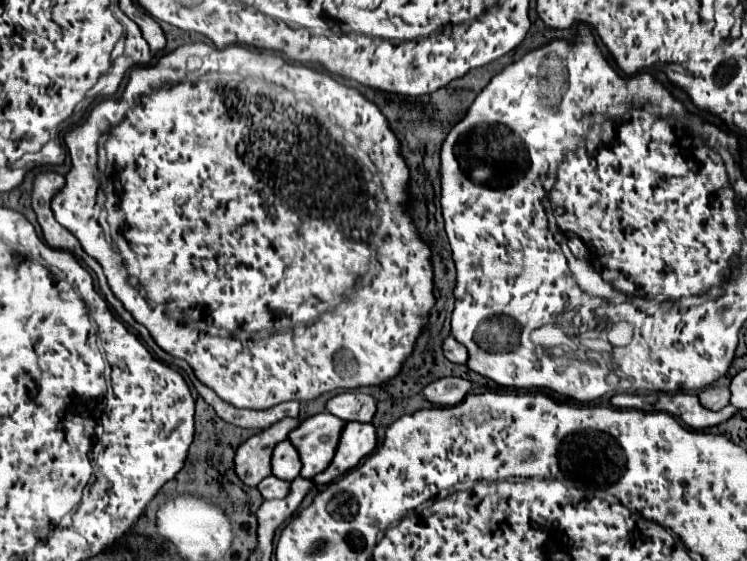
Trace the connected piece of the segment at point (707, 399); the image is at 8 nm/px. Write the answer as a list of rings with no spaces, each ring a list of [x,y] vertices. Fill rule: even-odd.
[[[708,386],[698,394],[698,398],[708,410],[722,410],[730,404],[730,390],[726,386]]]

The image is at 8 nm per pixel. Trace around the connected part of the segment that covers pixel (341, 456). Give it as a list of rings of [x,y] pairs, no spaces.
[[[348,422],[342,432],[342,440],[338,444],[336,456],[330,466],[314,478],[316,484],[330,484],[340,478],[344,472],[352,470],[364,456],[372,454],[378,444],[374,424],[364,422]]]

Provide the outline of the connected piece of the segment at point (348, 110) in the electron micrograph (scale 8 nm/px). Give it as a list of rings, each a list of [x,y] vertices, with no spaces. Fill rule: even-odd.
[[[190,42],[190,44],[182,44],[178,46],[176,50],[164,54],[158,58],[156,66],[140,66],[140,68],[134,68],[130,72],[130,78],[128,78],[128,84],[126,84],[126,90],[120,98],[108,98],[108,100],[102,100],[90,114],[88,114],[88,120],[84,120],[82,124],[74,126],[70,132],[66,132],[64,136],[64,142],[66,142],[66,148],[68,148],[68,154],[70,154],[70,172],[66,174],[66,182],[64,186],[52,196],[52,212],[56,216],[56,220],[66,228],[70,230],[78,242],[82,244],[84,252],[92,258],[98,260],[98,264],[102,266],[106,278],[108,278],[108,286],[112,288],[112,292],[116,294],[116,298],[124,304],[124,308],[134,316],[136,322],[140,322],[142,326],[146,326],[154,338],[154,342],[164,350],[168,352],[170,356],[176,356],[176,358],[182,358],[190,364],[190,368],[194,370],[196,378],[212,388],[224,402],[236,406],[236,408],[252,408],[252,410],[258,410],[258,408],[270,408],[270,406],[276,406],[280,402],[288,402],[288,400],[314,400],[314,398],[320,398],[322,394],[326,392],[334,392],[334,390],[354,390],[354,388],[360,388],[360,386],[378,386],[378,384],[384,384],[388,382],[390,378],[394,378],[396,374],[400,374],[404,362],[412,356],[414,352],[414,346],[416,346],[416,340],[420,338],[420,334],[424,332],[424,326],[428,324],[428,316],[430,316],[430,310],[436,306],[436,294],[434,294],[434,268],[432,268],[432,250],[430,246],[422,240],[410,212],[408,212],[408,200],[410,200],[410,194],[408,194],[408,184],[410,184],[410,168],[402,156],[402,144],[400,140],[396,138],[396,134],[392,132],[386,116],[380,112],[380,108],[370,102],[362,92],[358,92],[356,88],[350,88],[350,86],[344,86],[340,82],[336,82],[334,78],[328,78],[328,72],[320,72],[320,70],[314,70],[314,68],[308,68],[308,66],[302,66],[302,64],[294,64],[294,62],[286,62],[282,56],[278,54],[270,54],[270,52],[262,52],[262,50],[248,50],[244,46],[230,46],[226,50],[218,50],[210,44],[204,44],[204,42]],[[224,74],[238,74],[240,78],[236,80],[234,86],[230,86],[230,90],[224,92]],[[108,130],[108,140],[104,142],[104,150],[106,150],[106,162],[108,162],[108,168],[106,168],[106,176],[110,178],[106,182],[106,188],[104,188],[104,194],[106,194],[106,200],[104,200],[104,206],[98,203],[96,197],[96,190],[100,186],[98,182],[98,168],[96,168],[96,148],[98,148],[98,140],[100,140],[100,134],[104,134]],[[350,134],[356,136],[356,142],[352,144],[348,138]],[[362,152],[366,152],[366,156],[370,160],[364,160],[362,158]],[[364,164],[374,164],[378,176],[380,176],[380,184],[374,182],[374,174],[370,170],[370,166],[364,166]],[[102,210],[106,210],[108,214],[108,224],[110,224],[110,232],[112,232],[112,244],[106,242],[104,238],[104,232],[102,228],[98,226],[98,217]],[[132,278],[138,280],[138,284],[142,286],[144,292],[140,292],[140,288],[134,288],[132,286]]]

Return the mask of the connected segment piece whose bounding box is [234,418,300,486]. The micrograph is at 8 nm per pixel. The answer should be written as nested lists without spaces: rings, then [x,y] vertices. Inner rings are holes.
[[[286,418],[282,422],[276,422],[268,430],[262,430],[260,434],[248,438],[238,450],[236,450],[236,474],[242,478],[246,486],[258,486],[264,478],[272,474],[270,458],[274,446],[288,438],[288,434],[300,424],[300,418]]]

